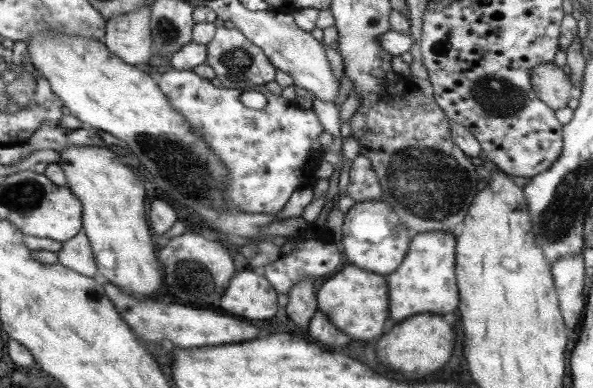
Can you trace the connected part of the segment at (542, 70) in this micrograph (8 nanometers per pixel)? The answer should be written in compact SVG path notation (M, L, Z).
M554 62L539 64L532 72L533 89L537 97L552 109L568 106L573 85L568 74Z

